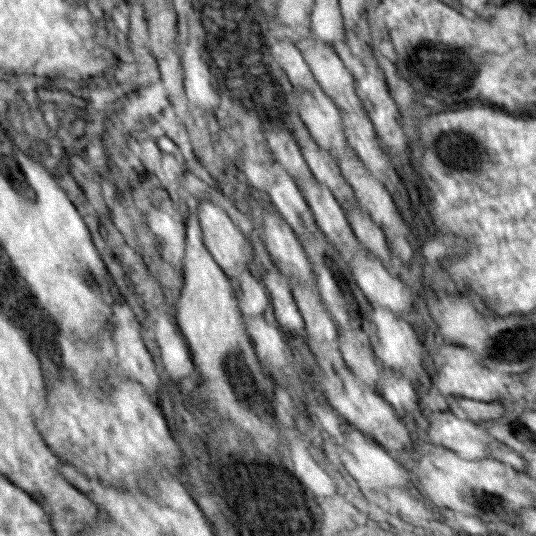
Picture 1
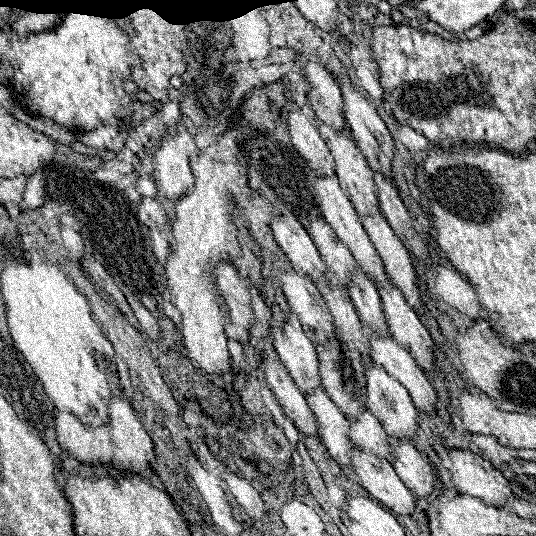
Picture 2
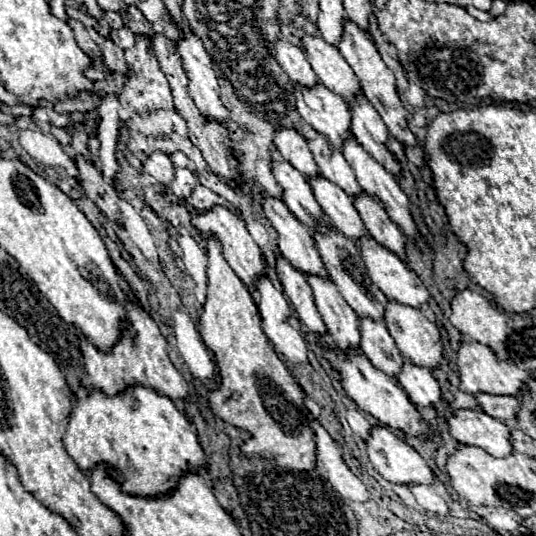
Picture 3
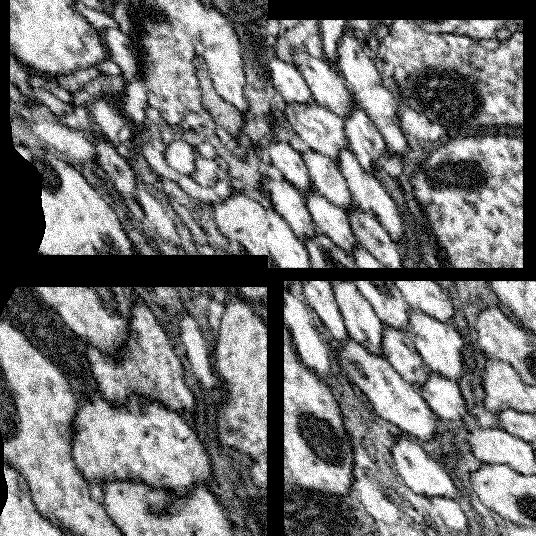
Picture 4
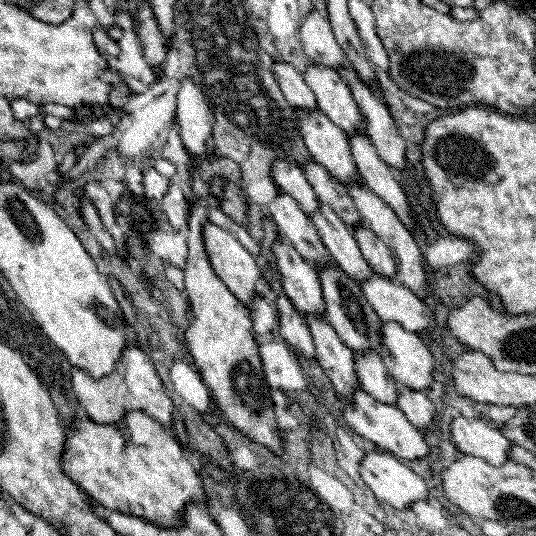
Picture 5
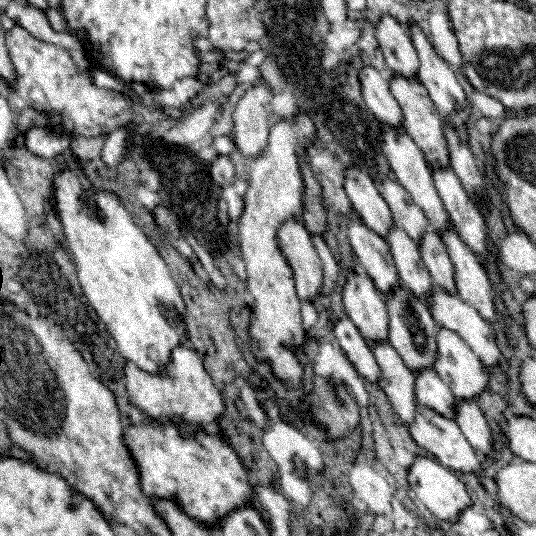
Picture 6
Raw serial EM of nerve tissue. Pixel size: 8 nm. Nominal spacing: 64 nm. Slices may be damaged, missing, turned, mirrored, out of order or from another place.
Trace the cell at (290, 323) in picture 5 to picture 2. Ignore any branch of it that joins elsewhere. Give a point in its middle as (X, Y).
(293, 403)

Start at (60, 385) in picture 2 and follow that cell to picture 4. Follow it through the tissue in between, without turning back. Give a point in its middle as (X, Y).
(64, 220)

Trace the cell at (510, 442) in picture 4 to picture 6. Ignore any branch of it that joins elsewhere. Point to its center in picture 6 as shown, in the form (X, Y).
(528, 440)

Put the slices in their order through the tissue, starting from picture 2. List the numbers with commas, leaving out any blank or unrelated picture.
2, 6, 5, 1, 3, 4

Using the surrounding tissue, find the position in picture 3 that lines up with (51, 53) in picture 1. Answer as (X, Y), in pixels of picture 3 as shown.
(60, 76)

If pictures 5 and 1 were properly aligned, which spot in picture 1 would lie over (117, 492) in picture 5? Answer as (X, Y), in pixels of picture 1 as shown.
(101, 468)

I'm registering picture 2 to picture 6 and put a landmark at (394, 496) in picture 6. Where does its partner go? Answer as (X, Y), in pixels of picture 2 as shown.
(326, 530)

